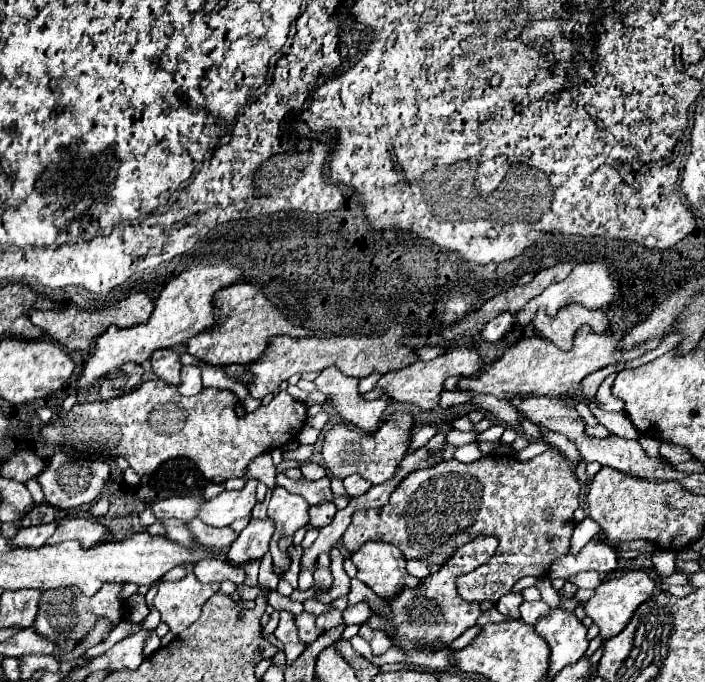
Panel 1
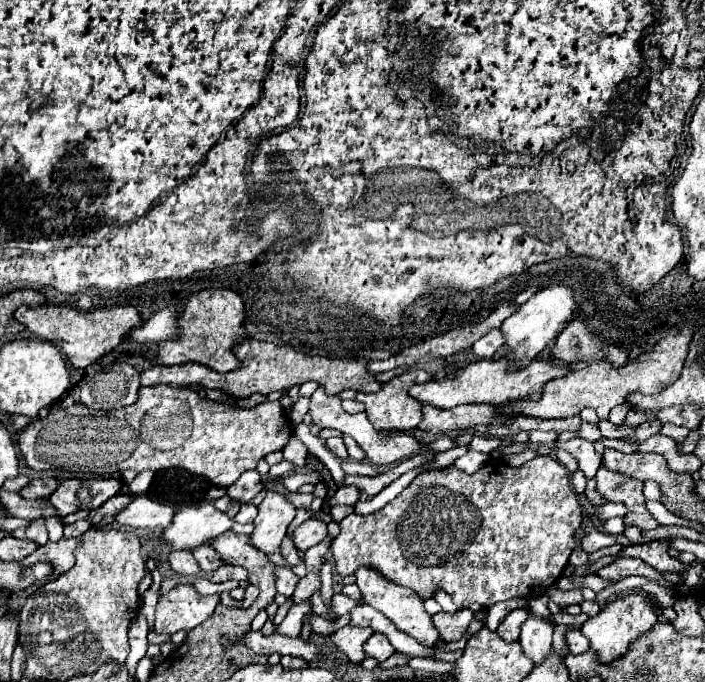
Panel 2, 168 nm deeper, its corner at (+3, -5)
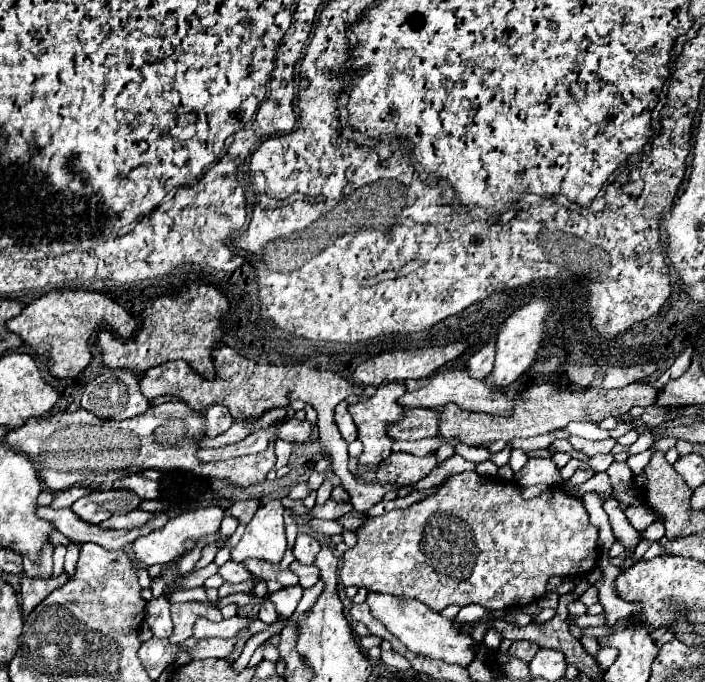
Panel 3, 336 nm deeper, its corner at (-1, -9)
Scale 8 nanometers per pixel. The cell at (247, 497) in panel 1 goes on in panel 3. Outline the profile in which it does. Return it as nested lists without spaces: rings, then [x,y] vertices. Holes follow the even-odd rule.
[[[211,505],[211,507],[203,507],[203,509],[190,510],[187,513],[181,513],[181,515],[175,515],[169,519],[169,523],[159,529],[159,531],[153,531],[151,535],[147,537],[139,537],[137,541],[133,541],[131,545],[131,553],[133,553],[133,559],[137,559],[137,563],[141,567],[151,567],[155,563],[163,565],[163,563],[169,563],[173,561],[179,553],[183,553],[183,543],[185,539],[193,541],[193,543],[199,543],[199,539],[207,533],[215,533],[219,531],[219,525],[221,525],[221,519],[225,517],[225,509],[219,507],[219,505]]]

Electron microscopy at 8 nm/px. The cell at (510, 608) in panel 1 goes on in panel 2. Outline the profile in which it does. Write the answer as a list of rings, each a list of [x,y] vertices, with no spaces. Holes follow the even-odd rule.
[[[515,609],[515,611],[511,611],[507,617],[505,617],[505,621],[499,625],[499,629],[497,629],[497,635],[501,637],[501,639],[505,639],[505,641],[517,641],[517,635],[519,635],[519,627],[521,627],[521,623],[527,619],[527,611],[525,609]]]

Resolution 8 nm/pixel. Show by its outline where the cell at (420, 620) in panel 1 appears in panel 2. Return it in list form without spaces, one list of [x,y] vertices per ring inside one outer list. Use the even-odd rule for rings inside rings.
[[[439,611],[433,617],[433,623],[435,623],[441,639],[445,639],[445,641],[459,641],[465,635],[471,621],[473,621],[473,611],[457,611],[453,615]]]

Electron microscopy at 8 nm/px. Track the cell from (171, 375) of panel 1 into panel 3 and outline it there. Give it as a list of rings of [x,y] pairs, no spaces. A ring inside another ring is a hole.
[[[217,345],[213,349],[213,363],[215,363],[215,379],[207,381],[203,379],[199,373],[195,373],[185,361],[167,361],[159,367],[149,369],[143,377],[141,377],[141,393],[147,399],[159,397],[159,395],[173,395],[179,401],[187,403],[193,411],[203,413],[207,407],[211,405],[225,405],[233,417],[233,421],[249,421],[249,419],[259,419],[263,413],[275,409],[275,407],[289,407],[291,401],[301,399],[305,403],[309,403],[311,407],[315,407],[315,411],[319,413],[319,435],[321,435],[321,445],[329,449],[333,461],[331,461],[331,469],[333,473],[341,479],[343,489],[351,495],[351,503],[357,511],[365,513],[369,511],[375,503],[379,503],[383,499],[383,495],[389,489],[397,489],[391,485],[379,485],[379,483],[363,483],[359,479],[355,479],[351,475],[351,471],[347,469],[347,461],[349,461],[349,451],[347,451],[347,441],[343,441],[339,429],[335,427],[335,423],[331,423],[333,417],[333,409],[349,395],[361,395],[363,387],[355,385],[349,379],[343,379],[339,373],[331,373],[331,371],[317,371],[317,369],[309,369],[305,365],[257,365],[245,357],[239,357],[235,349],[231,347],[221,347]]]

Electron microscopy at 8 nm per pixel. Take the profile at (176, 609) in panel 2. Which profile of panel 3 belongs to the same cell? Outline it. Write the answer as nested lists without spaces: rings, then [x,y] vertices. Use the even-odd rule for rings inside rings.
[[[173,603],[171,617],[173,617],[173,635],[169,637],[171,643],[181,643],[189,639],[193,635],[193,625],[197,617],[205,617],[209,621],[223,621],[221,611],[205,603]]]

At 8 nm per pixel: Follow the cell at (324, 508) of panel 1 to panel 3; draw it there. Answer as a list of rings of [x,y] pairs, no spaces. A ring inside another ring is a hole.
[[[301,533],[301,535],[297,535],[293,553],[295,553],[295,557],[297,557],[299,563],[303,563],[303,565],[311,565],[311,563],[315,561],[315,555],[317,555],[319,549],[321,549],[321,545],[319,545],[319,541],[317,541],[315,537]]]

